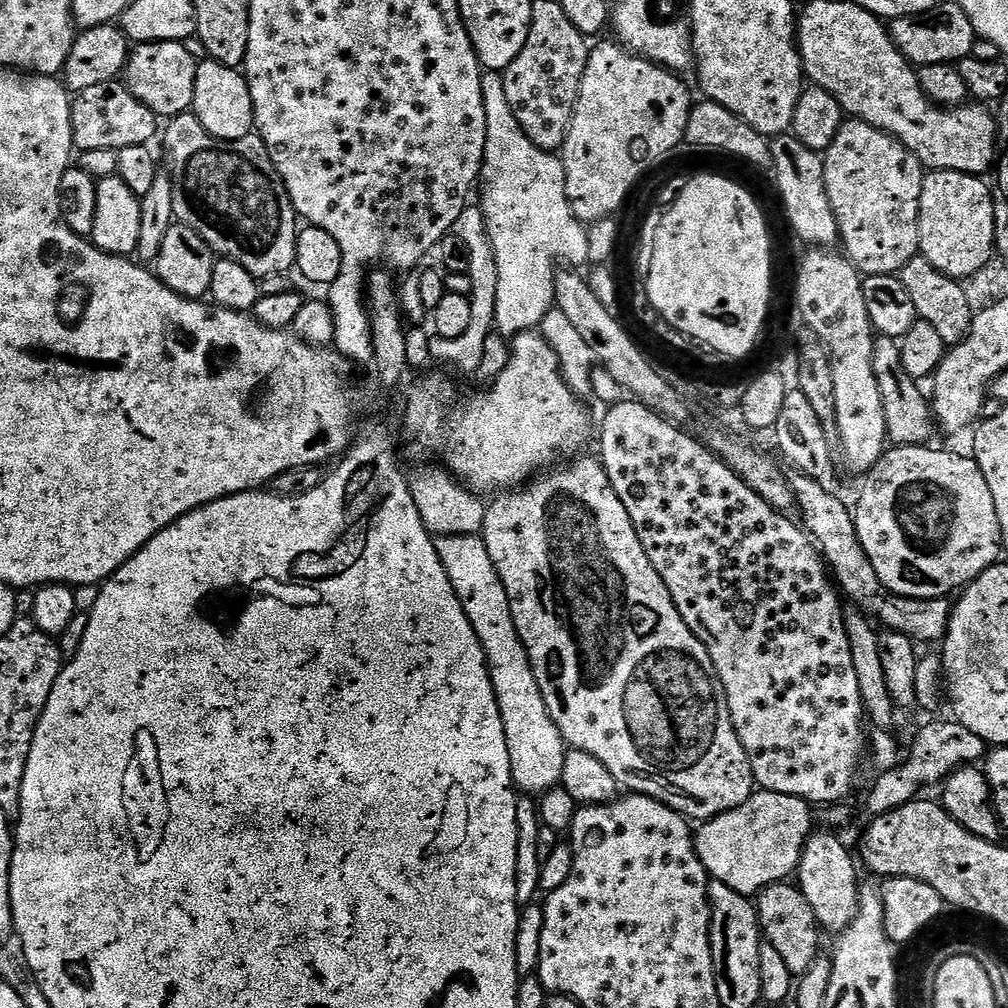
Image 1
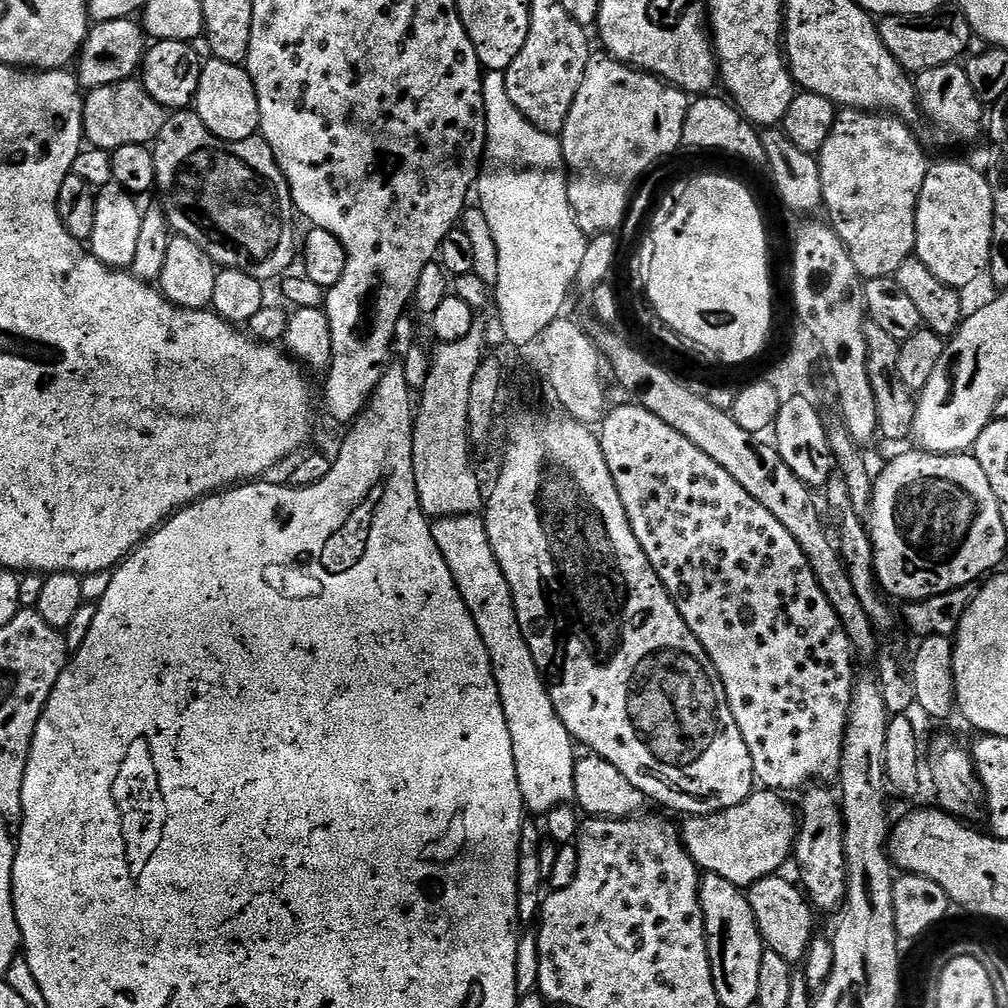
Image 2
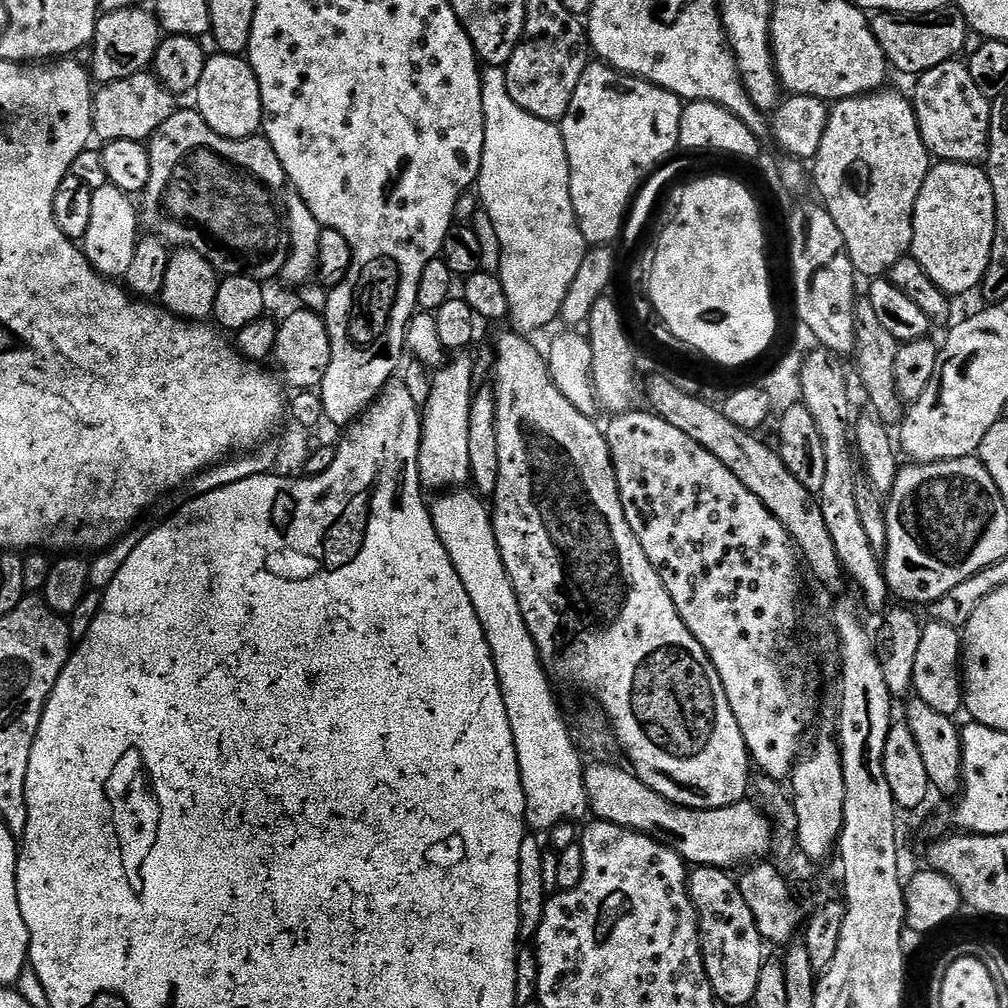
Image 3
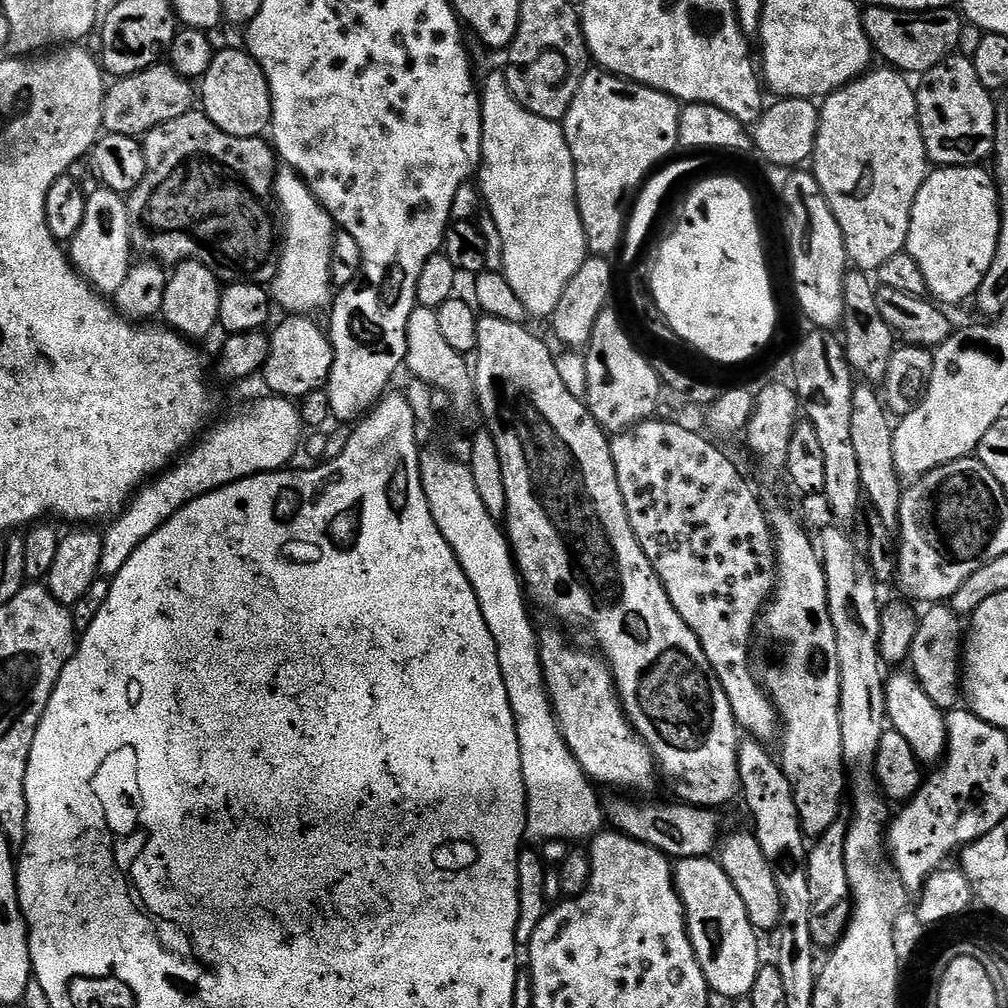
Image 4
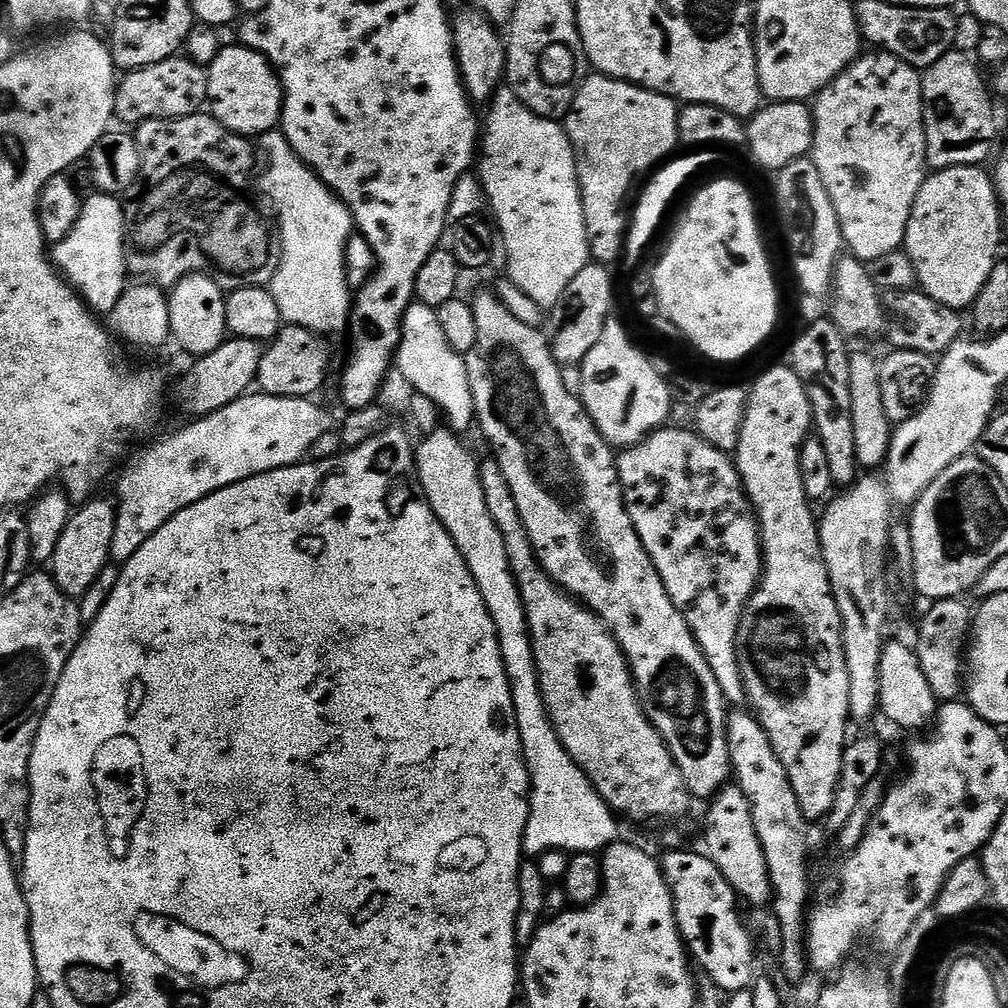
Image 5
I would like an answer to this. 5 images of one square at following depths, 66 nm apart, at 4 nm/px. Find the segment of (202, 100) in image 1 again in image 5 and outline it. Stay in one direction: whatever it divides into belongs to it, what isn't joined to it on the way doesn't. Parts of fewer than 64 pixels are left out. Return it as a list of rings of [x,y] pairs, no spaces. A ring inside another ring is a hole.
[[[243,46],[235,47],[221,47],[214,62],[207,65],[207,107],[223,128],[240,136],[259,138],[279,125],[280,111],[284,109],[284,88],[280,85],[280,77],[261,52]]]

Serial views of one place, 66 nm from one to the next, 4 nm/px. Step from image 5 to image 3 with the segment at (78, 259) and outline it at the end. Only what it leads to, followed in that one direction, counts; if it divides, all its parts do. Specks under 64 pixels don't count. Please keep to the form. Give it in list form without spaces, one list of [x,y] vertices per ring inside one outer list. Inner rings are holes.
[[[112,184],[92,189],[94,203],[90,206],[90,226],[82,241],[82,251],[92,263],[92,269],[105,278],[122,278],[130,270],[130,261],[134,259],[134,250],[138,239],[138,208],[133,197],[127,192],[118,190]]]

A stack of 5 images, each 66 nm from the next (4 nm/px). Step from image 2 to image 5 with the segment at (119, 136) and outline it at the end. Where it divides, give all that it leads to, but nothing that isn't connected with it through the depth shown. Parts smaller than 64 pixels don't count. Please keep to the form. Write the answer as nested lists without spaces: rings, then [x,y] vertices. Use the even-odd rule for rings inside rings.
[[[177,54],[166,58],[162,62],[154,62],[154,66],[146,66],[145,68],[133,68],[127,73],[128,76],[119,81],[116,85],[116,101],[114,102],[114,116],[117,121],[121,120],[121,125],[124,126],[135,126],[146,122],[147,120],[169,120],[170,118],[186,118],[187,116],[192,116],[194,113],[201,111],[208,103],[208,73],[206,71],[205,65],[195,64],[192,60],[185,58],[183,55]]]

